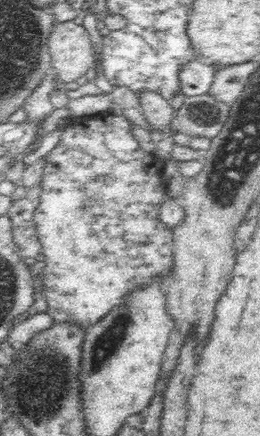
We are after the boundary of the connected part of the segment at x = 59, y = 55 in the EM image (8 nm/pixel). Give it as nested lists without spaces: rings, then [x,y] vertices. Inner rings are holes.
[[[73,21],[53,25],[47,46],[51,52],[51,71],[64,84],[76,81],[93,67],[93,47],[83,25]]]

